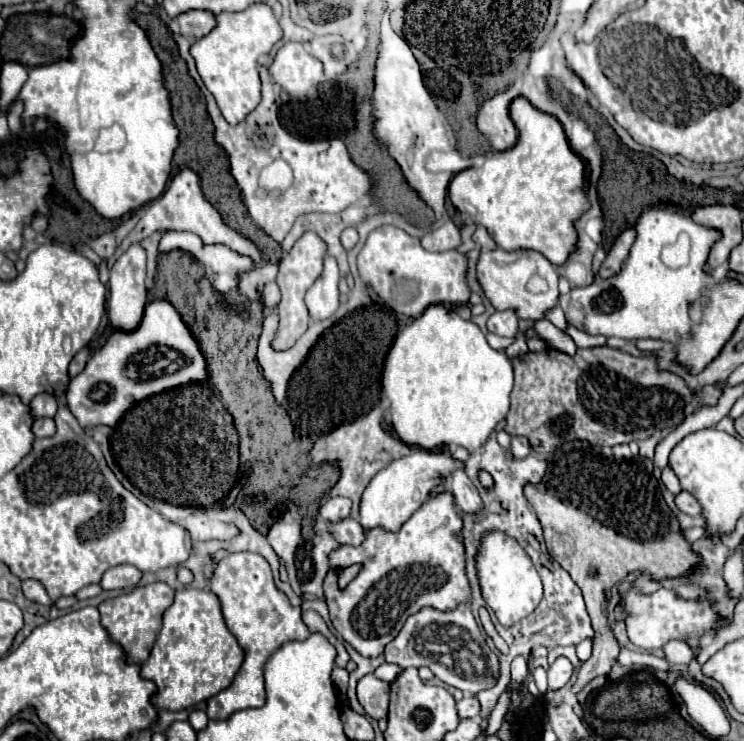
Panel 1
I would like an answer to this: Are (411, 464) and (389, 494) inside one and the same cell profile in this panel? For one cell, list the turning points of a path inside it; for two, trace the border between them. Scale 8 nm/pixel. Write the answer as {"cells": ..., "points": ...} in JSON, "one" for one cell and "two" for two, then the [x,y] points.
{"cells":"one","points":[[403,478]]}

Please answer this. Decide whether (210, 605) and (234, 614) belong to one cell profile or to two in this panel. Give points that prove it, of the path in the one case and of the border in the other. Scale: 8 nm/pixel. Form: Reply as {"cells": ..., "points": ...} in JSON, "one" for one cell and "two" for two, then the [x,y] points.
{"cells":"two","points":[[240,669],[246,652],[226,625],[220,599],[208,587]]}

